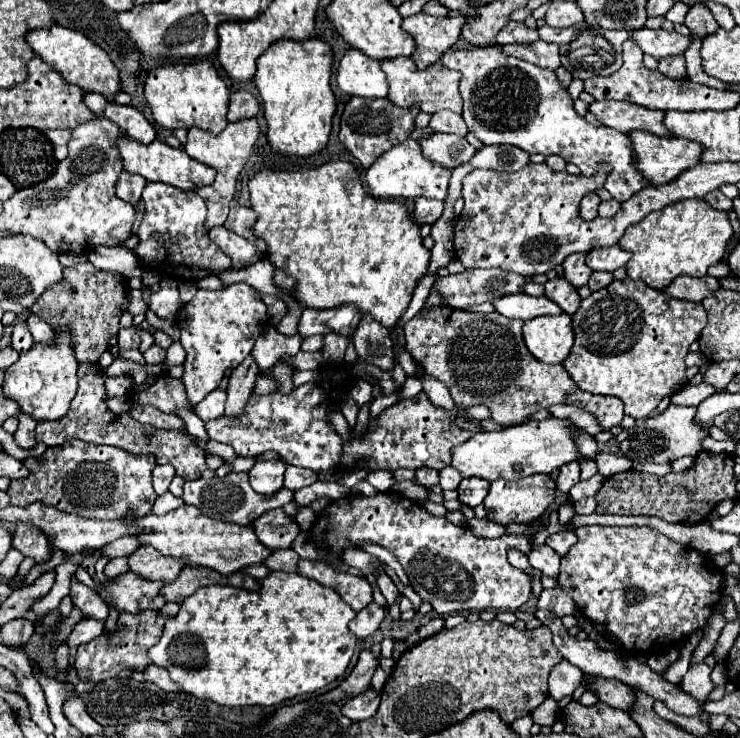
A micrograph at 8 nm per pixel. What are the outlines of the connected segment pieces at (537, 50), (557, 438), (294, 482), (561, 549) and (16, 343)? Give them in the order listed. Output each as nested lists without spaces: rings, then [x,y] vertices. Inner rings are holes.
[[[545,41],[515,43],[515,45],[503,45],[503,51],[507,55],[513,55],[517,59],[529,61],[533,65],[539,65],[539,67],[551,69],[551,71],[555,71],[561,65],[559,47],[555,43],[545,43]]]
[[[543,419],[543,421],[527,421],[521,425],[513,425],[495,433],[477,433],[469,441],[457,445],[453,449],[453,467],[461,473],[461,477],[479,477],[485,481],[495,479],[521,479],[533,473],[553,473],[565,463],[585,459],[577,445],[575,435],[577,427],[569,419]]]
[[[287,465],[287,471],[285,471],[285,487],[287,489],[301,489],[301,487],[307,487],[307,485],[313,485],[317,481],[317,473],[309,471],[309,469],[299,469],[299,467],[291,467]]]
[[[557,531],[557,533],[553,533],[553,535],[549,535],[547,539],[545,539],[545,543],[553,549],[553,551],[557,551],[557,555],[567,555],[567,551],[571,549],[571,545],[575,545],[577,543],[577,537],[575,537],[575,533],[573,531]]]
[[[19,319],[19,321],[15,323],[11,339],[13,339],[11,347],[13,347],[13,349],[17,349],[19,353],[25,353],[25,351],[27,351],[27,349],[33,345],[33,337],[31,337],[29,327],[27,327],[27,323],[25,323],[23,319]]]

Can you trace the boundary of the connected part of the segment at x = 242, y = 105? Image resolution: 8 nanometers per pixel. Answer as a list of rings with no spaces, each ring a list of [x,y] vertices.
[[[237,91],[237,93],[231,95],[229,113],[227,113],[227,119],[229,121],[249,119],[249,117],[255,117],[257,113],[259,113],[259,103],[257,103],[257,99],[251,93]]]

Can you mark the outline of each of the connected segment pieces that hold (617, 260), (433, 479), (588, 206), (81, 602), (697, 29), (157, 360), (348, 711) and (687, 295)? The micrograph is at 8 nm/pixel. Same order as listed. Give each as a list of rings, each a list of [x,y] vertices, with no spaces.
[[[619,245],[611,247],[597,247],[587,253],[587,265],[595,271],[615,271],[617,267],[625,267],[625,263],[631,259],[631,253],[621,249]]]
[[[421,467],[415,471],[415,479],[423,485],[423,487],[433,487],[439,483],[439,473],[435,469],[429,469],[429,467]]]
[[[587,193],[587,195],[583,197],[583,201],[581,201],[581,217],[583,217],[585,221],[595,219],[595,217],[597,217],[597,207],[599,207],[599,203],[601,203],[601,199],[599,199],[595,193]]]
[[[71,575],[69,597],[73,599],[73,605],[83,611],[83,615],[89,615],[89,617],[101,619],[101,621],[107,619],[107,615],[109,615],[107,603],[95,591],[91,591],[87,585],[83,585],[81,581],[77,581],[75,575]]]
[[[697,3],[695,7],[689,9],[689,13],[685,17],[685,25],[691,29],[693,35],[697,35],[701,39],[707,37],[707,35],[713,35],[719,29],[711,11],[703,3]]]
[[[151,345],[145,353],[143,353],[145,361],[147,363],[153,363],[153,365],[163,365],[167,359],[165,359],[165,349],[161,349],[159,345]]]
[[[367,689],[367,693],[361,693],[361,695],[353,697],[353,699],[349,699],[341,707],[341,711],[351,721],[365,721],[365,719],[369,719],[369,717],[375,715],[375,711],[379,707],[379,697],[381,697],[379,691]]]
[[[679,275],[665,293],[671,295],[673,299],[685,299],[685,301],[697,301],[701,303],[707,295],[711,295],[715,289],[719,289],[719,279],[705,275],[705,277],[689,277],[689,275]]]

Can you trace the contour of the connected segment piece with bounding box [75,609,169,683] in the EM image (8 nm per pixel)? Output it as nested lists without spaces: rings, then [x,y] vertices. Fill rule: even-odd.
[[[155,609],[141,611],[139,615],[131,615],[127,611],[119,613],[117,629],[113,635],[103,633],[103,635],[95,637],[93,641],[79,645],[77,659],[75,659],[75,669],[77,669],[79,679],[99,683],[99,681],[111,679],[111,677],[131,677],[133,671],[145,671],[145,667],[151,665],[151,659],[147,659],[147,651],[149,651],[149,647],[153,647],[157,643],[167,619],[169,617],[159,615],[159,611],[155,611]]]

